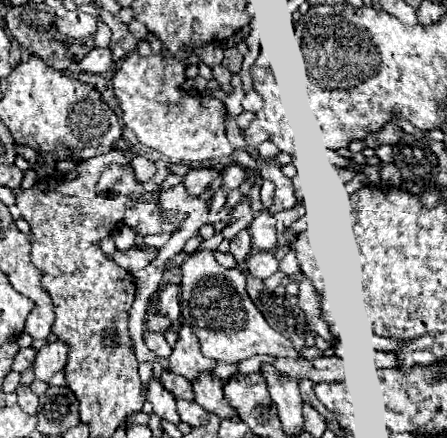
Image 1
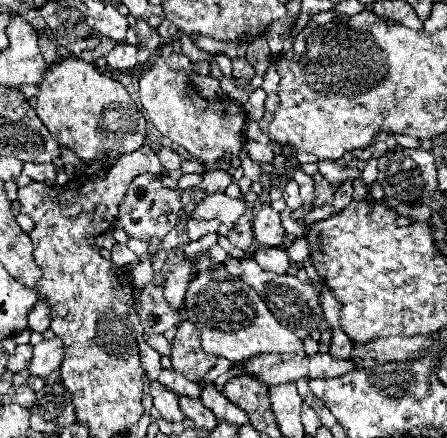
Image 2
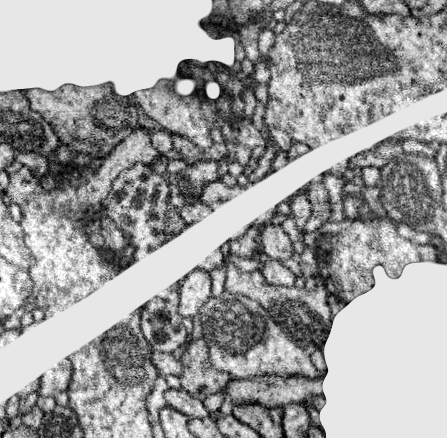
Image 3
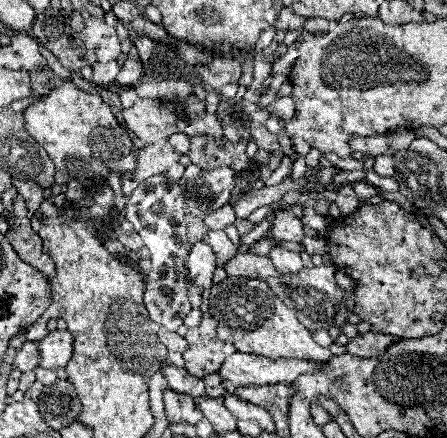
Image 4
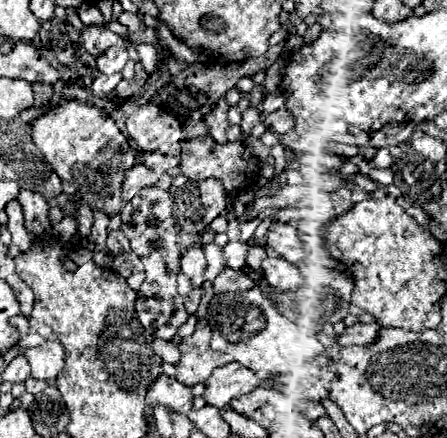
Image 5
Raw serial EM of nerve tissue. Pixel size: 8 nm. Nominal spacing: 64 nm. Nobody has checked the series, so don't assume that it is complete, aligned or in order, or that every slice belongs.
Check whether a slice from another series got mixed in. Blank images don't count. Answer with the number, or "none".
none

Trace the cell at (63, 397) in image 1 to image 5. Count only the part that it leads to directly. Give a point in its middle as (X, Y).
(49, 416)

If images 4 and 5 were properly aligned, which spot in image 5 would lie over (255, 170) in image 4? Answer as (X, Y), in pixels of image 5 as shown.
(247, 179)

